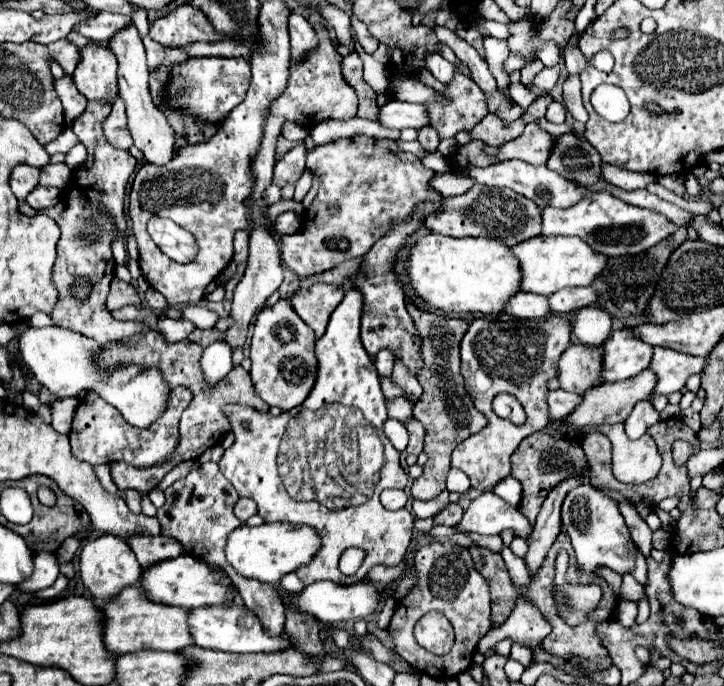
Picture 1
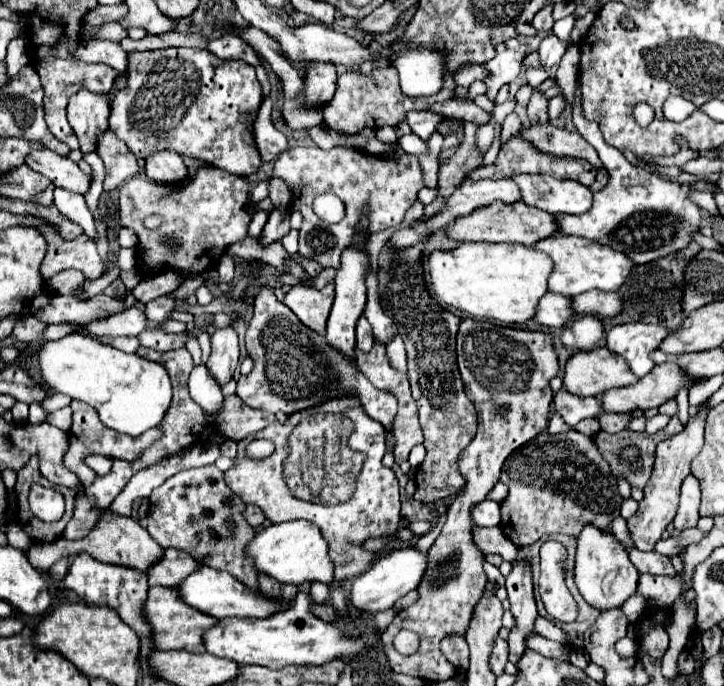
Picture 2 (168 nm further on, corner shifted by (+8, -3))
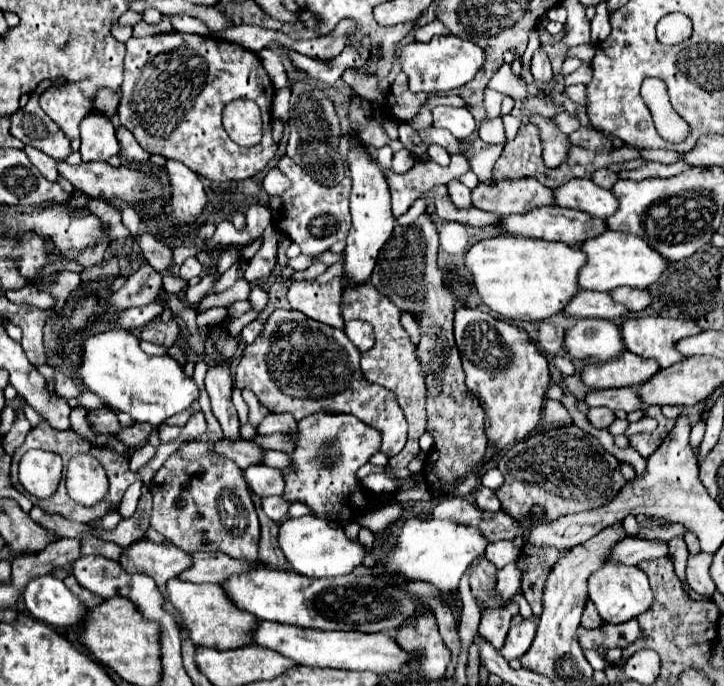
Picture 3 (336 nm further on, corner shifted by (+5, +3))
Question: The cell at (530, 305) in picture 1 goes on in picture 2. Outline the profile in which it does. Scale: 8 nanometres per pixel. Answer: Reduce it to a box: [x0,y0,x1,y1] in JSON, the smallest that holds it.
[533,293,573,327]

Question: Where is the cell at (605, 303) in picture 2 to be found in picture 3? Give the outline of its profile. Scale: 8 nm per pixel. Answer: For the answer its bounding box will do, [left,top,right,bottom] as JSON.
[612,289,652,311]

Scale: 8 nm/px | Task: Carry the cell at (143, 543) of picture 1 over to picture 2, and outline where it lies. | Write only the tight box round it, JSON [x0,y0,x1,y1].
[147,549,199,587]

